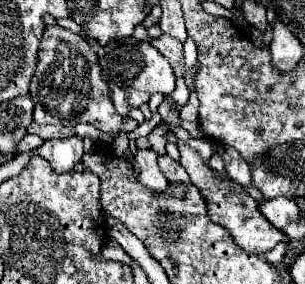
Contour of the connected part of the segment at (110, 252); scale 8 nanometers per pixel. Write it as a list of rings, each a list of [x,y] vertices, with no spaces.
[[[116,241],[115,246],[104,245],[101,250],[101,256],[106,260],[114,260],[129,266],[131,265],[131,258]]]

